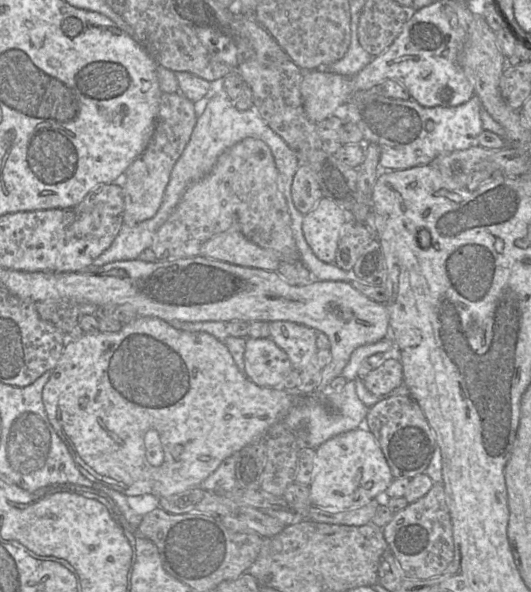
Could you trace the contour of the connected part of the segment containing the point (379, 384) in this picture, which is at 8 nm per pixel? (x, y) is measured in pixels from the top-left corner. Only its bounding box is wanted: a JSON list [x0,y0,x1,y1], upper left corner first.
[363,359,403,396]

